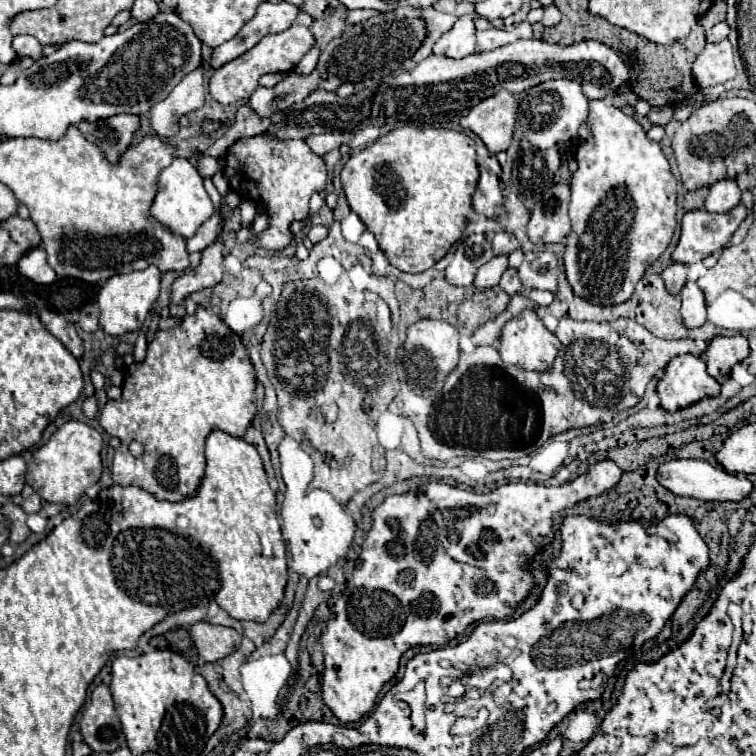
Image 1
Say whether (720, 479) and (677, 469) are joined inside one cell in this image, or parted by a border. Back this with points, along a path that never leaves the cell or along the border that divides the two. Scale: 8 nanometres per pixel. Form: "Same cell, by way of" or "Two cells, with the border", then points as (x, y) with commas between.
Same cell, by way of (699, 475)

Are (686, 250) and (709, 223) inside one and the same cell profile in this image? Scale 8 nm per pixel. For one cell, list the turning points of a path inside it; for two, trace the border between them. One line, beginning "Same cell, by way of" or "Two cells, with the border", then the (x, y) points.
Same cell, by way of (697, 221)

